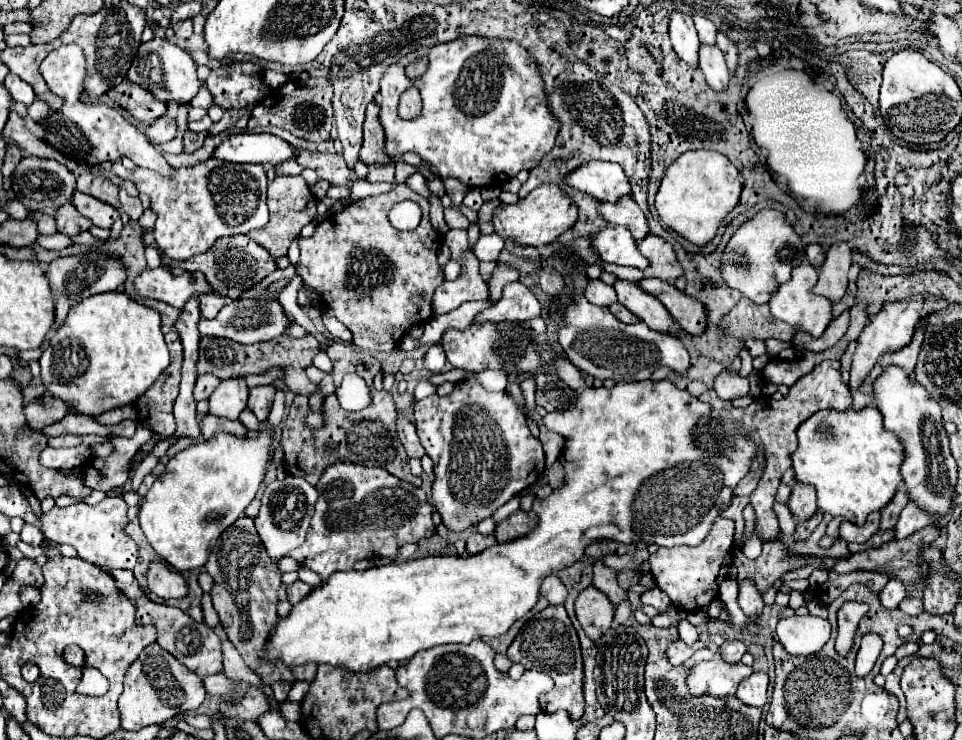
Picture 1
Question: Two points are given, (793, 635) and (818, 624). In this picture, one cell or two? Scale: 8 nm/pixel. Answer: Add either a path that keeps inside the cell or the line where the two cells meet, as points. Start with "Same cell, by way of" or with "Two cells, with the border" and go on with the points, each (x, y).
Same cell, by way of (806, 632)

